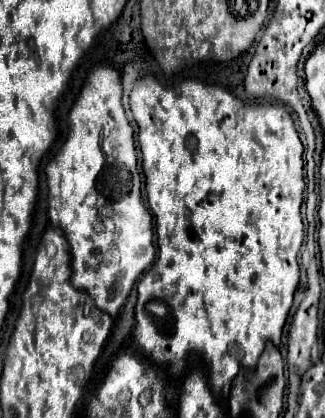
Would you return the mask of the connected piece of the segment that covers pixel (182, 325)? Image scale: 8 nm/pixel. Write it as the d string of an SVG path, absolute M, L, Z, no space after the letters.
M143 76L135 82L131 96L129 96L133 118L139 126L139 144L143 154L143 172L145 172L145 188L147 188L147 202L149 210L155 216L155 228L157 228L157 256L153 266L145 272L145 278L139 280L137 292L139 300L135 306L135 344L139 350L149 358L155 360L155 364L163 364L163 368L171 368L171 376L175 376L175 382L183 376L183 358L189 358L191 354L201 356L203 364L207 366L207 376L211 380L211 390L217 398L227 398L231 380L239 372L241 366L253 366L257 364L263 344L271 340L273 344L279 344L281 330L285 326L293 294L297 290L299 282L299 264L297 256L303 244L303 222L301 222L301 202L303 202L303 144L299 140L299 134L295 130L293 118L283 106L273 104L251 104L237 96L233 96L229 90L205 84L201 80L185 80L179 84L179 88L165 88L159 84L155 76Z

